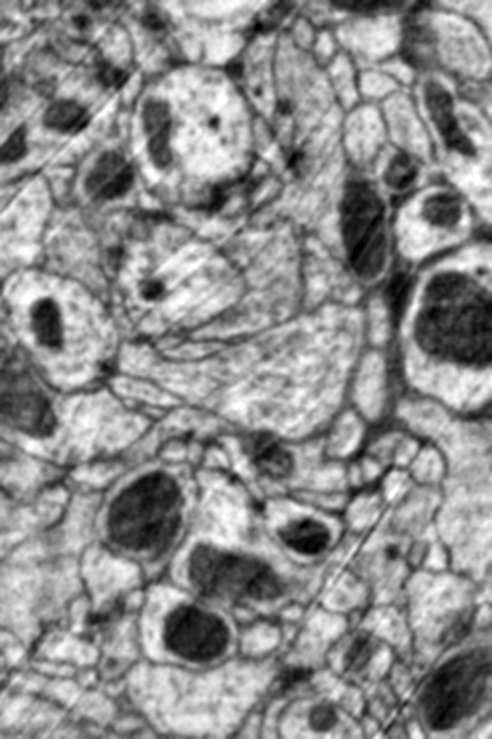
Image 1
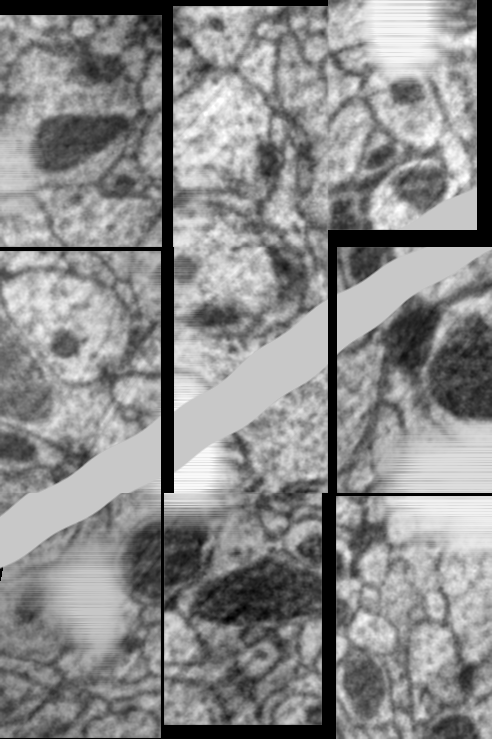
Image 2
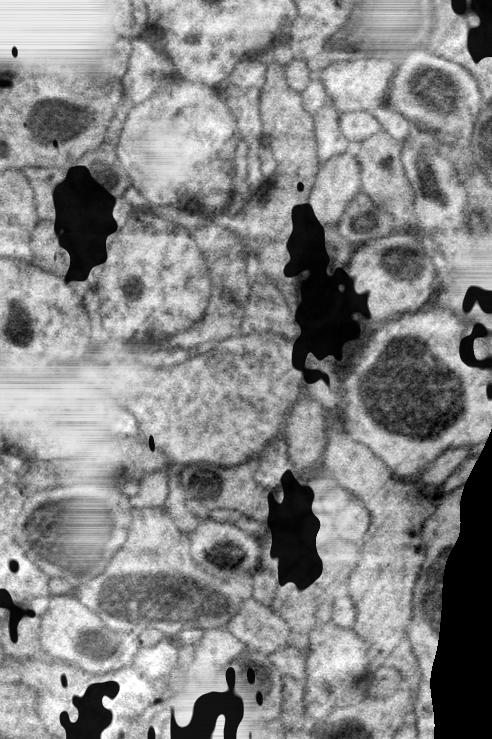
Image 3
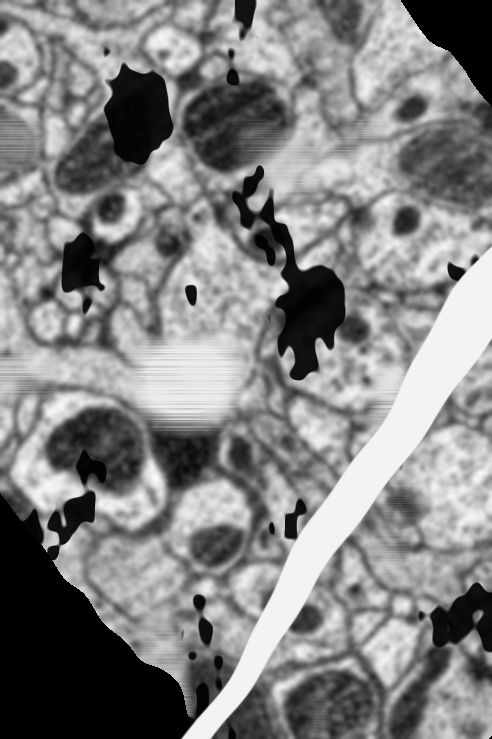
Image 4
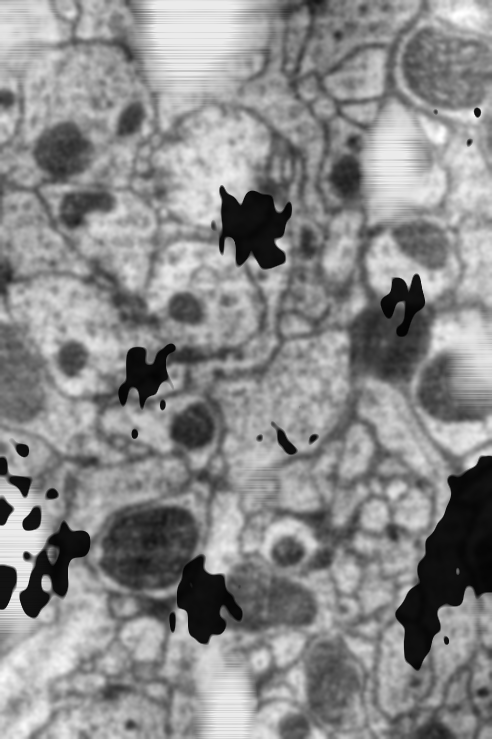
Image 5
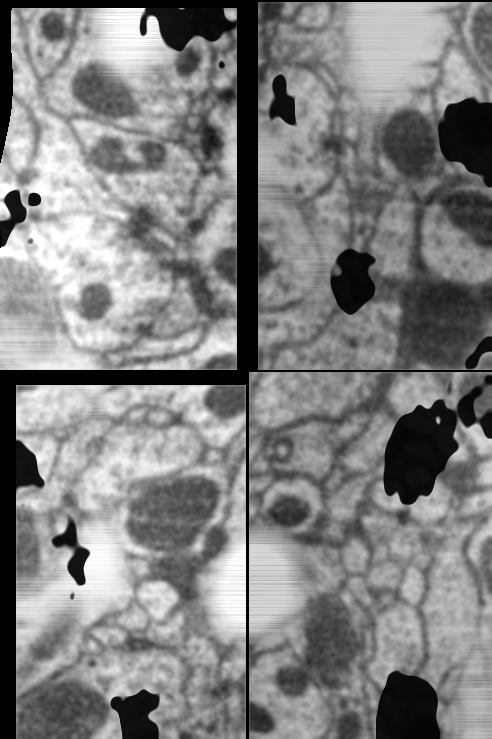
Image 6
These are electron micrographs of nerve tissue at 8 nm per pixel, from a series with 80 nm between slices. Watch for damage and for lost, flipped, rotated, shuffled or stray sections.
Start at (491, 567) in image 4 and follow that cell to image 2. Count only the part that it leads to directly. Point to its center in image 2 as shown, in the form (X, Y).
(257, 65)

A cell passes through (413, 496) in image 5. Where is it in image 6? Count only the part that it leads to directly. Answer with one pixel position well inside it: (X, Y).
(429, 505)

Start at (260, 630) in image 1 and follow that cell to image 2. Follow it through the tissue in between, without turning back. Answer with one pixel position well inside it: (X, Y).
(256, 661)

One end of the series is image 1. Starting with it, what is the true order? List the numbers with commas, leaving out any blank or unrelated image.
1, 3, 2, 4, 5, 6

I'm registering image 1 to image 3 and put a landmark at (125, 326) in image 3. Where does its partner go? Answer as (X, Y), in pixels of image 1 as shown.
(153, 327)

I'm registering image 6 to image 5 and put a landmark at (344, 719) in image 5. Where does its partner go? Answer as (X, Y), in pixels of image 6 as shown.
(341, 682)

